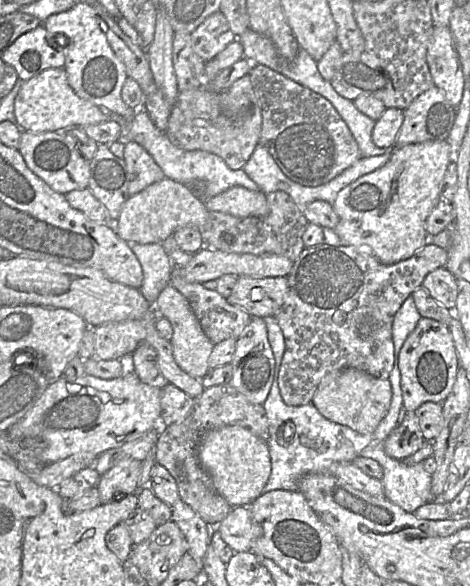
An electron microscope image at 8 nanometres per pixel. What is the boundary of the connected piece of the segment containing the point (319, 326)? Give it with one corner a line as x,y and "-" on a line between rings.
428,242
423,248
418,250
412,257
402,260
398,263
385,265
370,253
367,246
353,245
330,245
327,243
318,244
312,247
304,248
298,258
295,260
292,270
287,276
289,295
283,306
275,315
279,326
282,329
285,340
285,352
282,358
282,364
279,372
279,389
283,401
289,406
301,406
312,402
312,398
323,378
331,372
346,368
354,368
364,371
379,379
389,379
390,373
394,367
394,342
393,342
393,322
397,311
400,309
408,296
419,287
426,275
437,268
445,268
448,259
447,249
441,248

